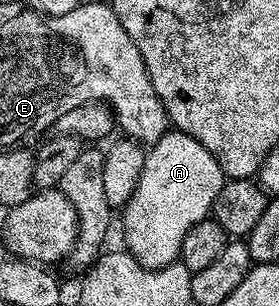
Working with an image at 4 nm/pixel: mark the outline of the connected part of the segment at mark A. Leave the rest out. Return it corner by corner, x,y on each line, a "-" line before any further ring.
165,132
148,146
139,187
124,207
124,248
149,269
161,269
178,260
187,231
212,214
215,195
226,180
225,172
203,143
186,133

